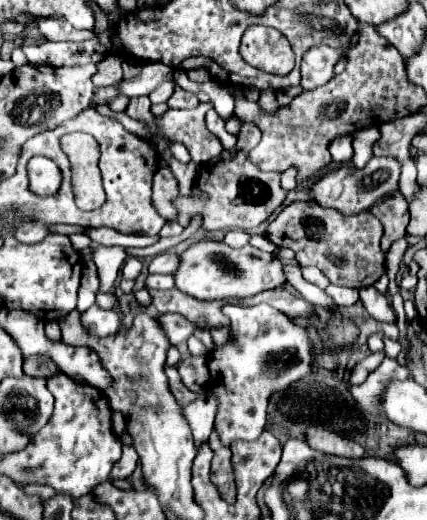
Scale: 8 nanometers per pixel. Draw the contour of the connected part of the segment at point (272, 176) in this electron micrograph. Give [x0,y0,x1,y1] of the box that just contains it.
[176,124,286,232]

